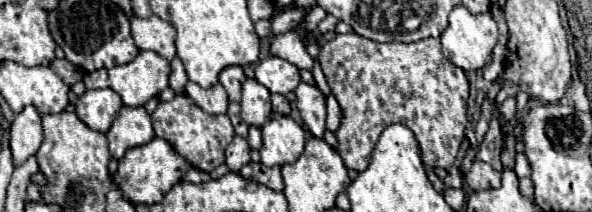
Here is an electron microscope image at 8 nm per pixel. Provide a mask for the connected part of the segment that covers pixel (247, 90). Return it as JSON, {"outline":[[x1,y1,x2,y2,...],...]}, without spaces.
{"outline":[[246,79,242,83,242,119,248,125,256,125,262,127,270,113,272,113,272,105,270,105,270,91,260,85,256,79]]}

